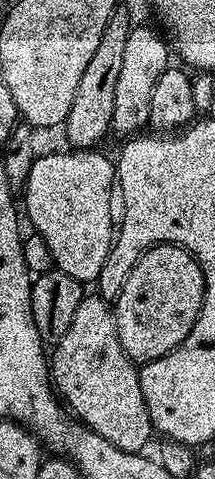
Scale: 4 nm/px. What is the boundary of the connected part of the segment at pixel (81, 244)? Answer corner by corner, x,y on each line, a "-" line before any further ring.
66,150
67,152
47,152
36,155
33,162
32,169
29,170
28,182
21,193
23,204
27,207
27,216
31,219
34,235
45,238
45,246
49,246
49,254
53,254
53,262
55,268
60,272
69,274
73,278
77,278
80,282
98,281
101,274
101,266
105,266
105,258
111,252
111,245
113,243
113,220
111,224
111,192
113,196
113,189
117,184
117,168
107,156
102,156
99,150

